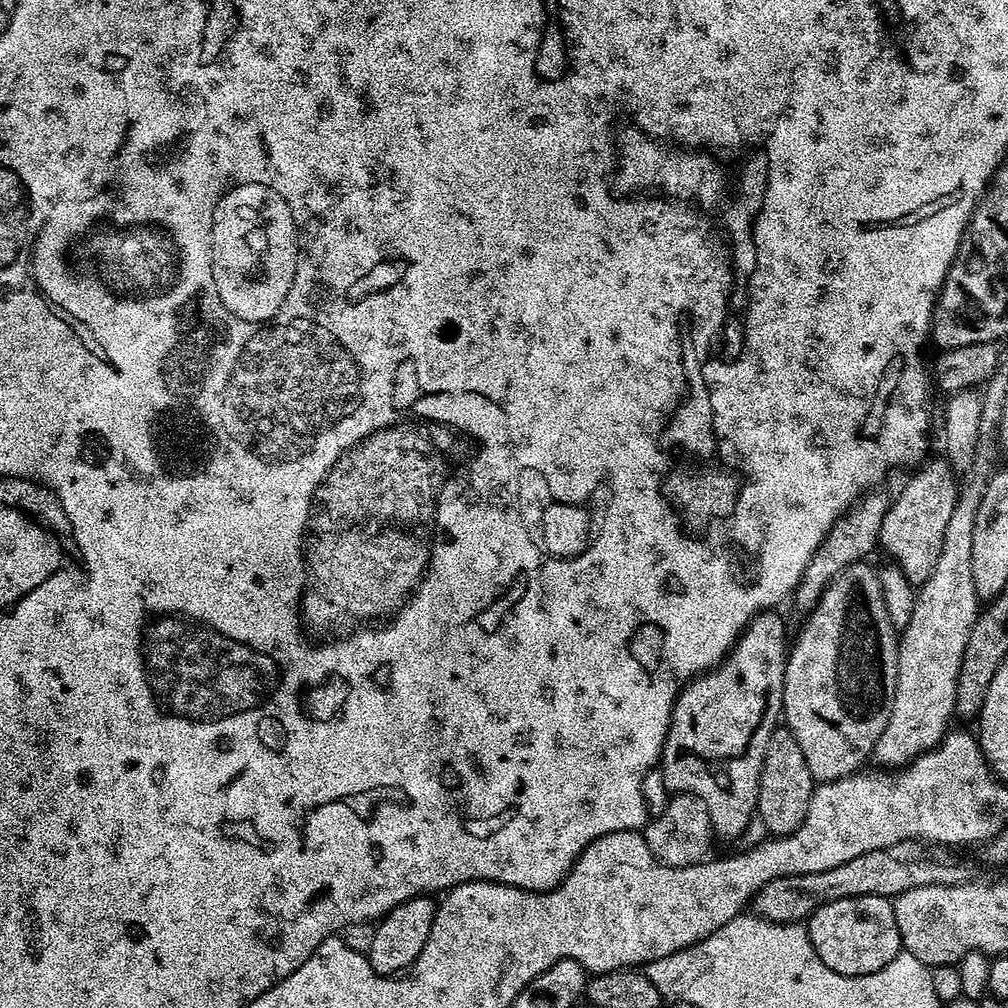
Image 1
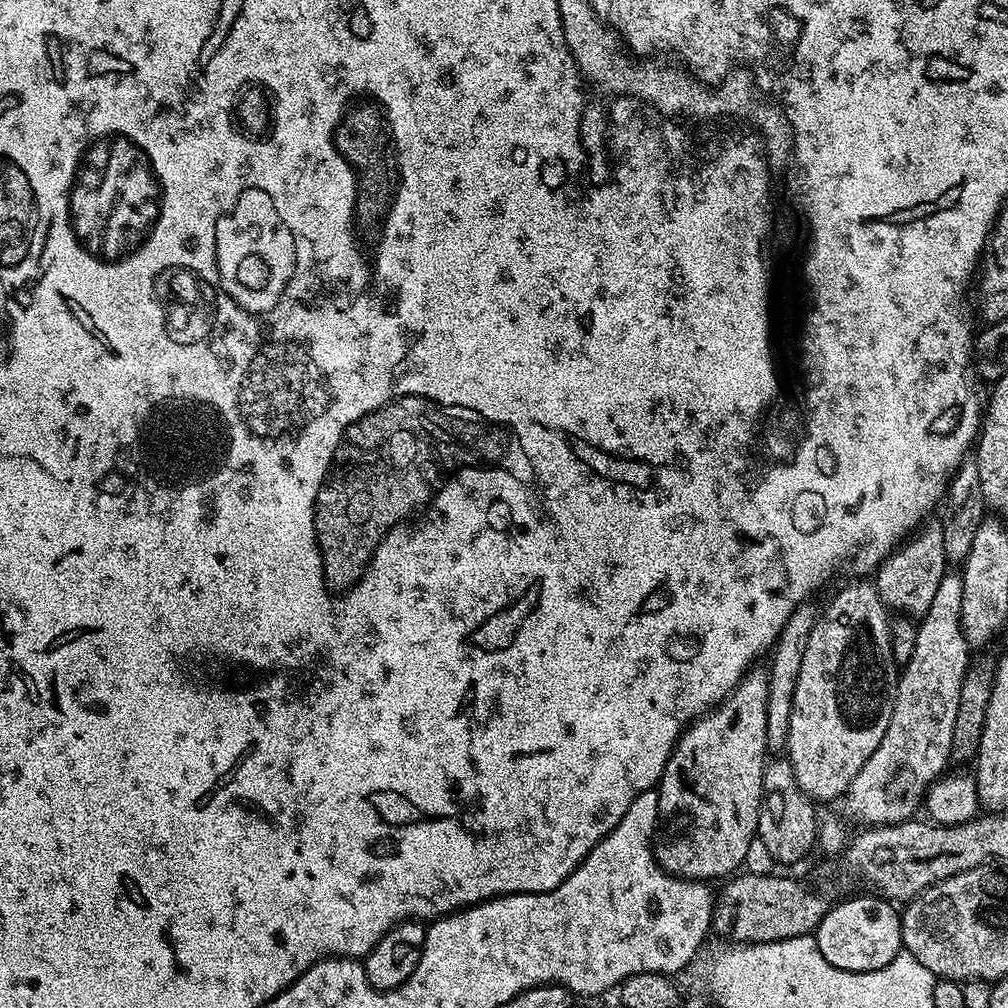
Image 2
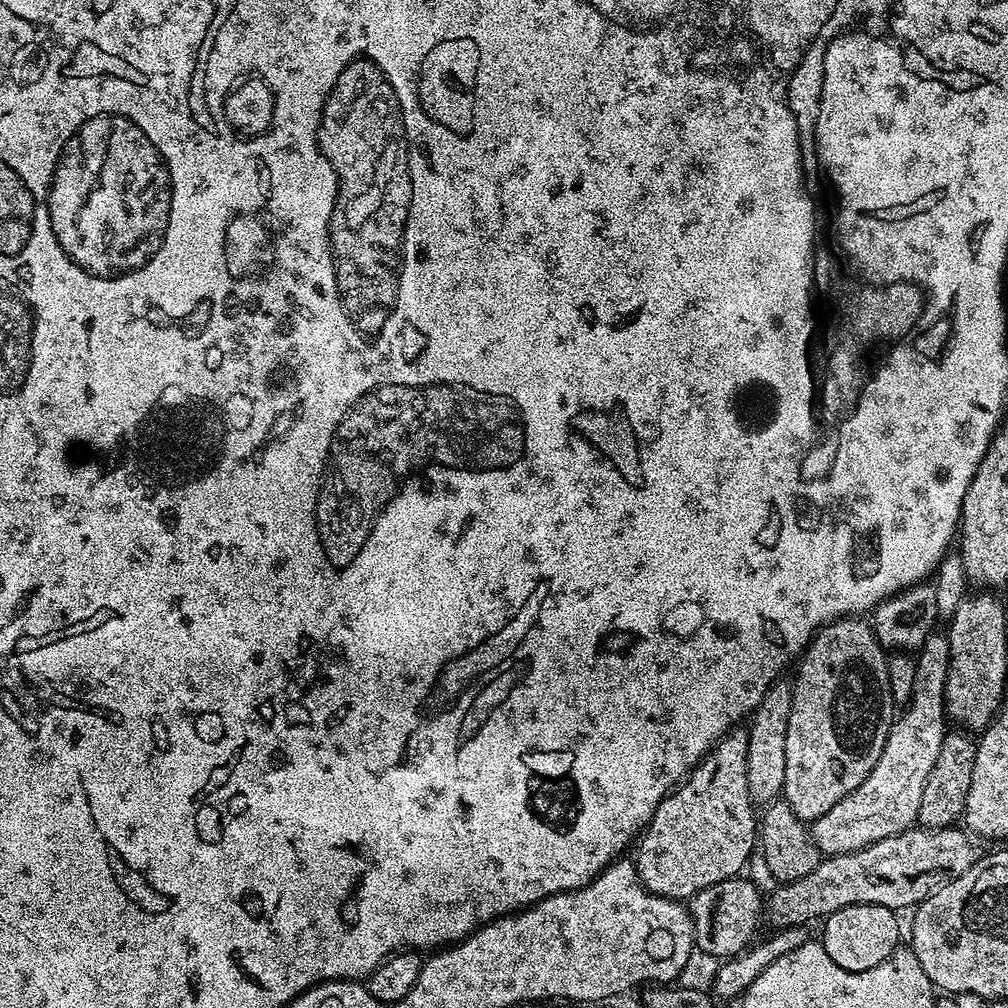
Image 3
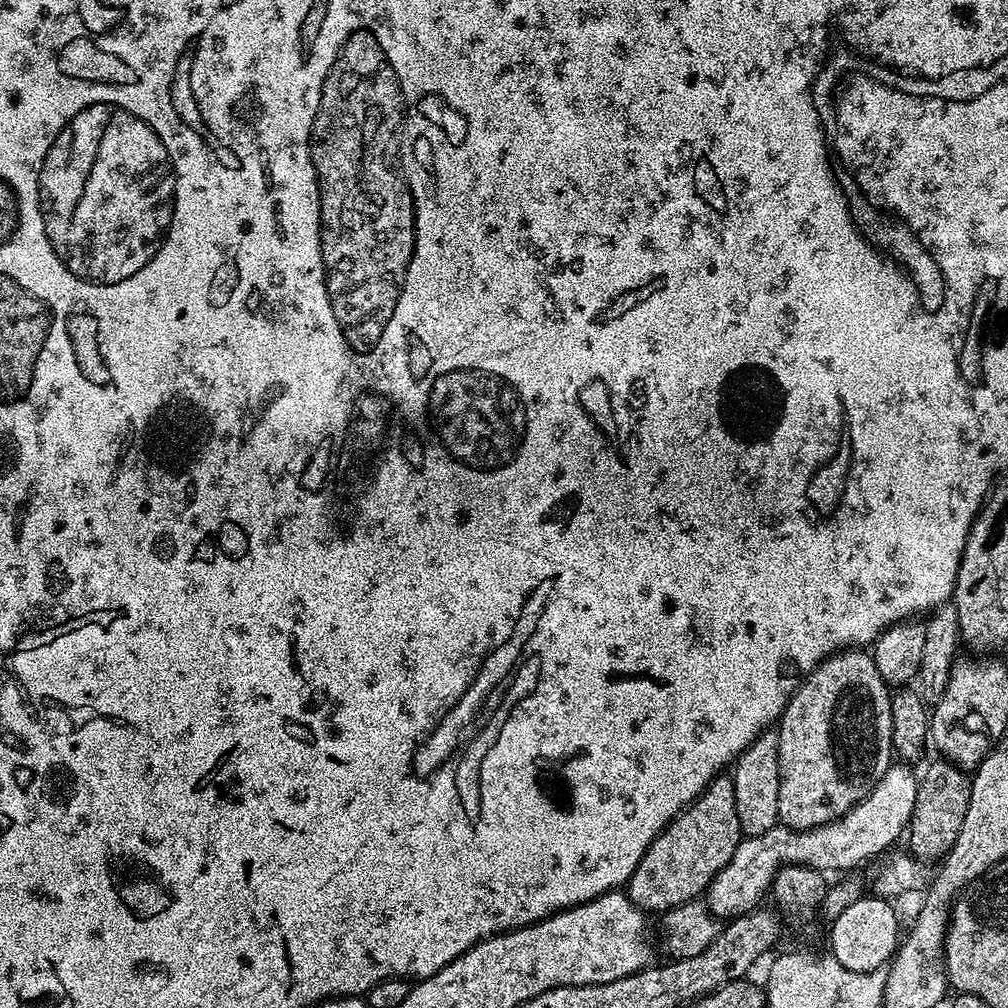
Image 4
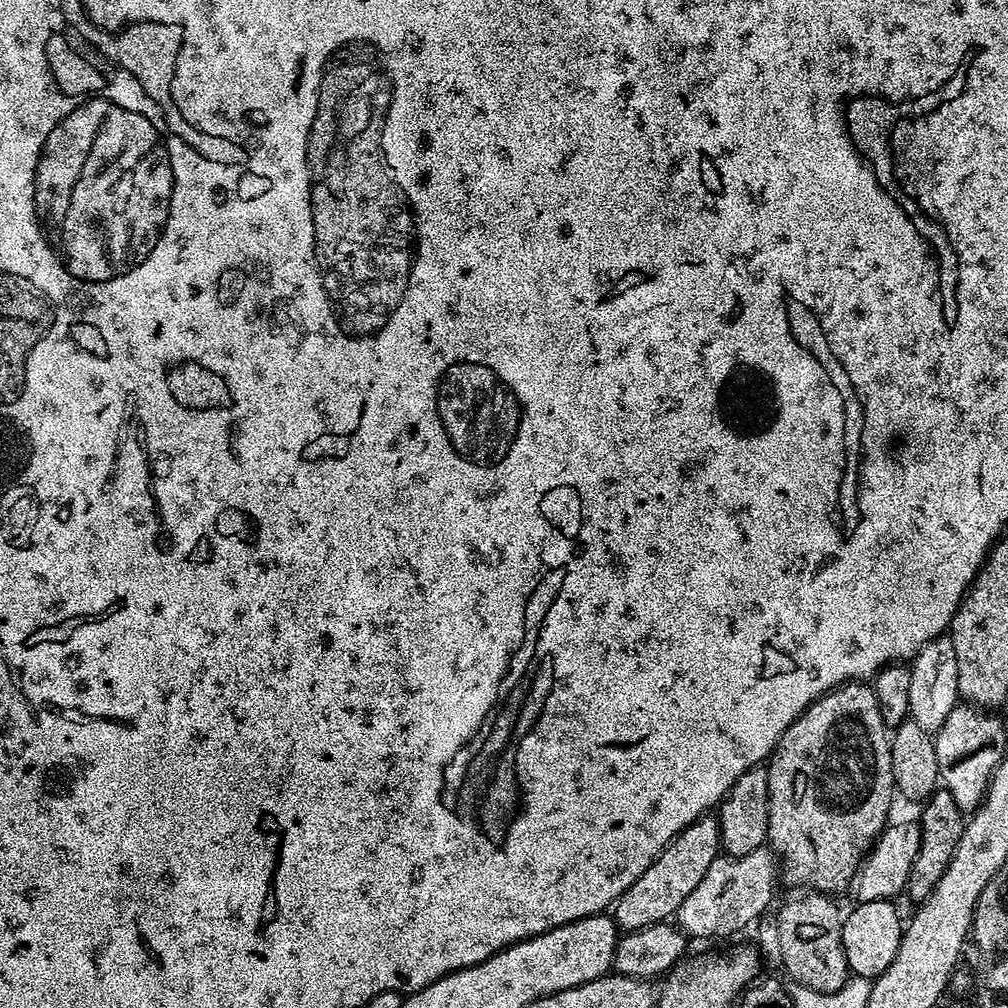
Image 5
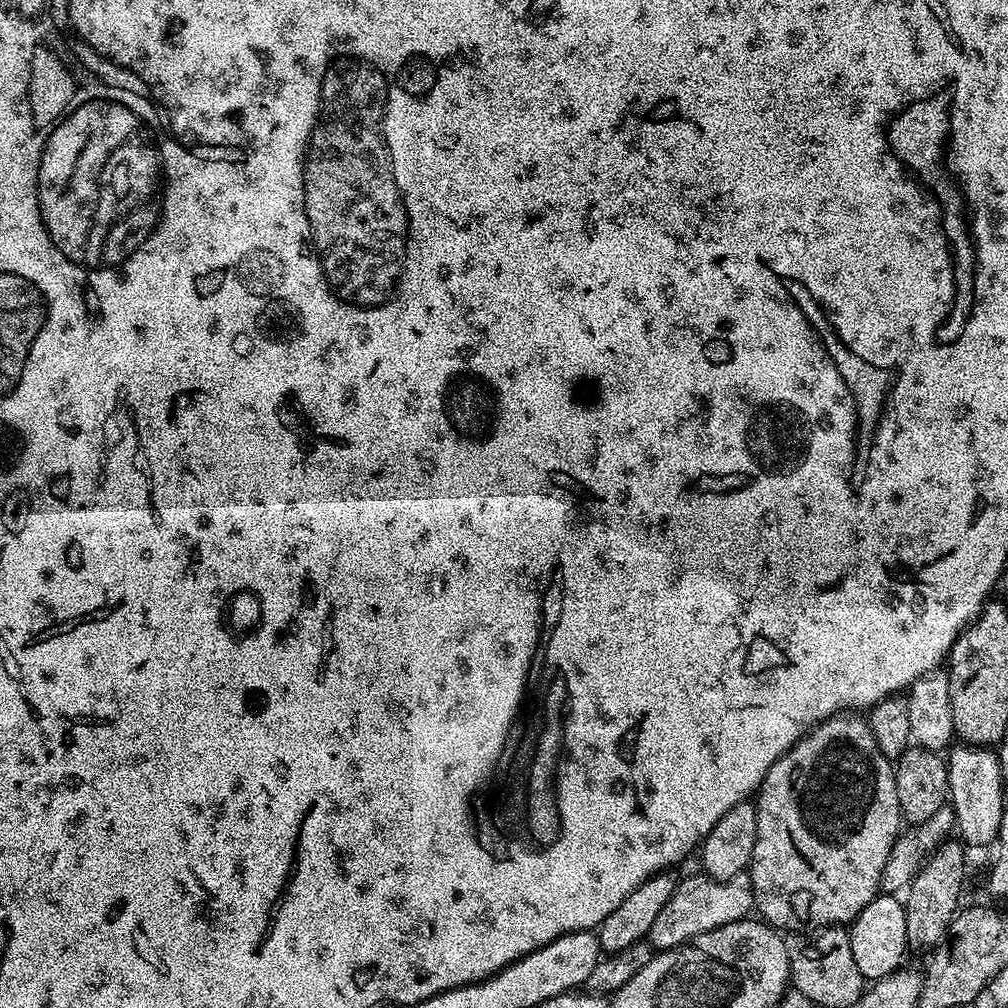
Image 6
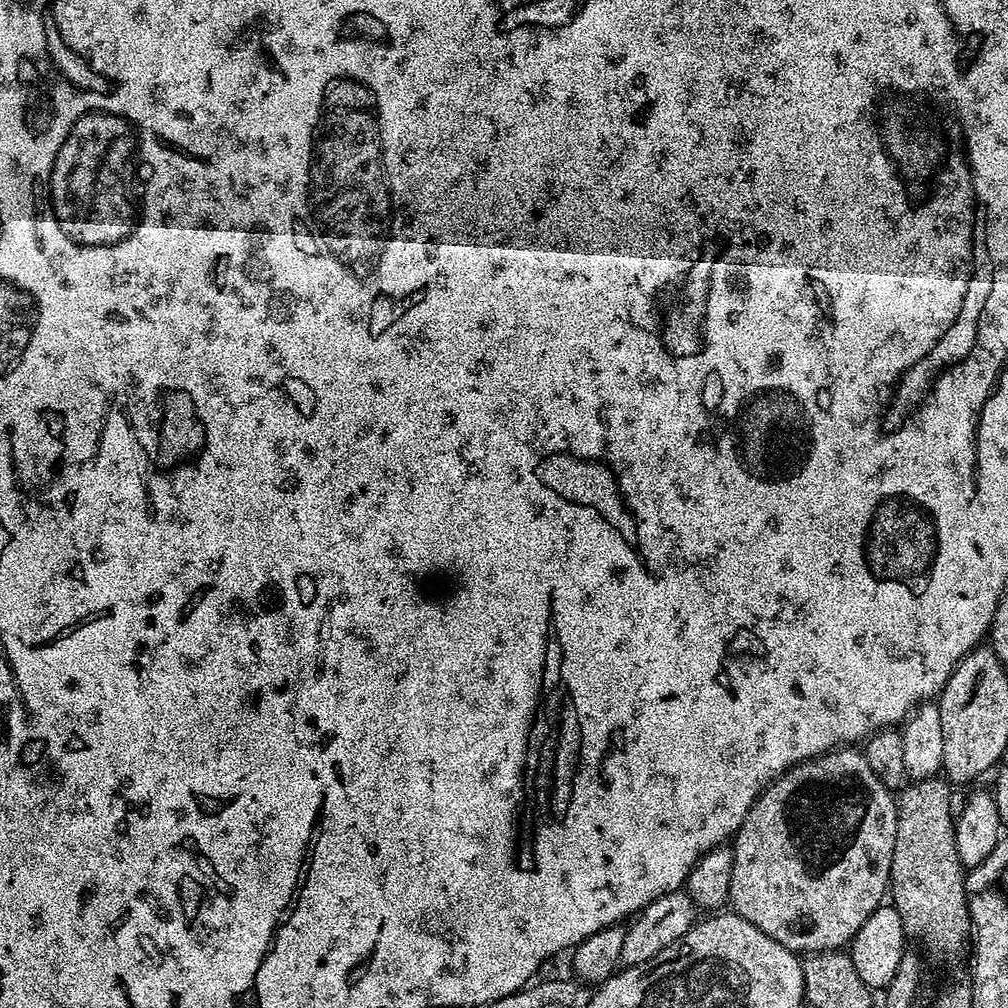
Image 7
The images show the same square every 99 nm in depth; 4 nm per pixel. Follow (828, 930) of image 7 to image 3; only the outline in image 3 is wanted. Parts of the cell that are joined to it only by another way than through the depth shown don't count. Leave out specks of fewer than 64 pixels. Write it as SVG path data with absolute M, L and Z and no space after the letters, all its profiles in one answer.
M845 618L824 625L804 649L799 664L786 729L786 782L782 799L800 820L811 822L866 782L866 774L874 770L874 762L878 762L878 754L882 754L882 746L892 729L894 705L886 649L878 642L867 619Z

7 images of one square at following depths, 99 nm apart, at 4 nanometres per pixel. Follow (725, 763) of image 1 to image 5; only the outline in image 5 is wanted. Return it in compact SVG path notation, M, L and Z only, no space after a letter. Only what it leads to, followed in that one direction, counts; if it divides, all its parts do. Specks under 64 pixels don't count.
M705 814L682 830L660 851L658 858L646 866L644 873L617 898L614 905L614 919L621 933L633 932L651 924L671 921L676 911L686 902L686 897L706 878L706 870L718 853L720 846L720 821L715 815Z

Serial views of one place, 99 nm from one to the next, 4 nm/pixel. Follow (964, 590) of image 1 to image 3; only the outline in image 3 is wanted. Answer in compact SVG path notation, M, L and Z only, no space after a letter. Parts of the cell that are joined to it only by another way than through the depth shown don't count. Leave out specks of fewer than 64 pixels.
M944 634L928 636L918 649L912 696L901 711L905 712L893 719L882 754L878 754L878 762L874 762L874 770L866 774L866 782L862 782L858 790L846 794L842 802L830 806L826 814L811 821L812 841L825 857L857 852L874 842L882 842L882 838L902 834L917 823L922 790L946 733L944 695L949 658L950 646Z

